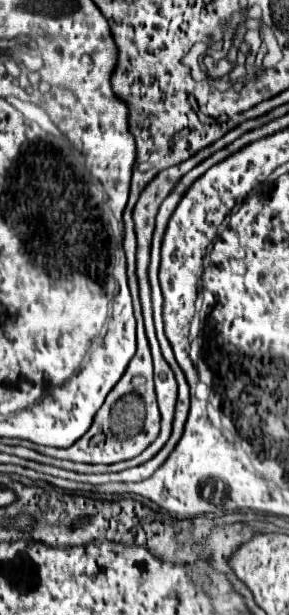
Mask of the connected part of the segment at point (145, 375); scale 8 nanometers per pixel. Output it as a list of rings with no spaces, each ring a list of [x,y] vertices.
[[[137,337],[137,353],[131,359],[123,377],[119,379],[119,383],[107,395],[105,405],[95,415],[91,429],[75,445],[71,445],[71,449],[51,449],[37,445],[35,451],[79,463],[117,463],[143,453],[143,449],[147,449],[147,445],[151,445],[151,441],[155,441],[157,435],[159,435],[159,407],[155,401],[151,351],[147,337]]]

